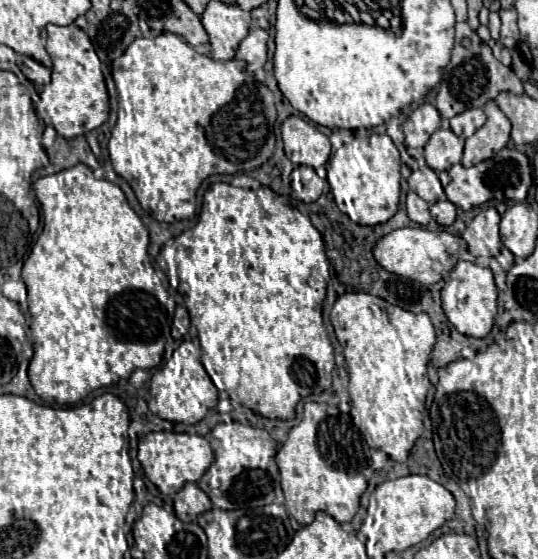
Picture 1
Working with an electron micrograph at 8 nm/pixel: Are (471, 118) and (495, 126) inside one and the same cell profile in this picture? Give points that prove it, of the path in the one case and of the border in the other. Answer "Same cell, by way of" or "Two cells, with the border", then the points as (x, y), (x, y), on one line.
Two cells, with the border (464, 139), (471, 137), (480, 127), (484, 126), (487, 117), (483, 108)

